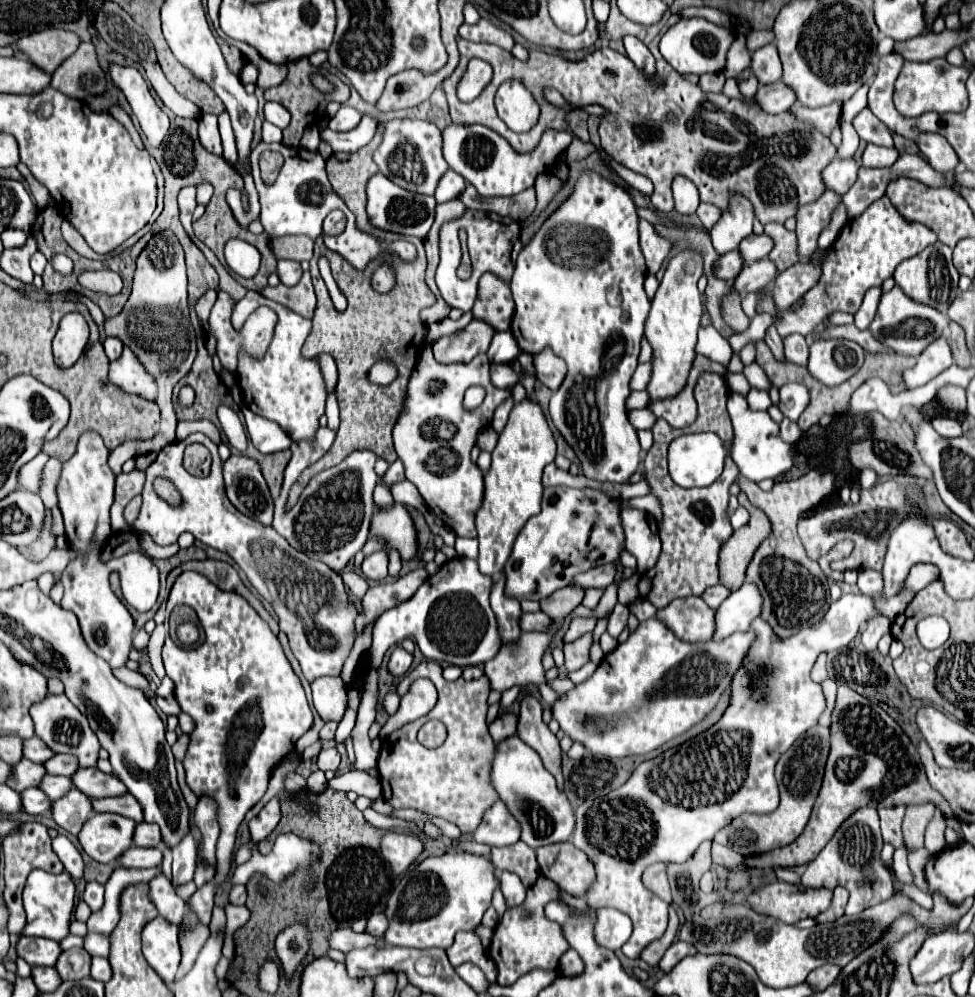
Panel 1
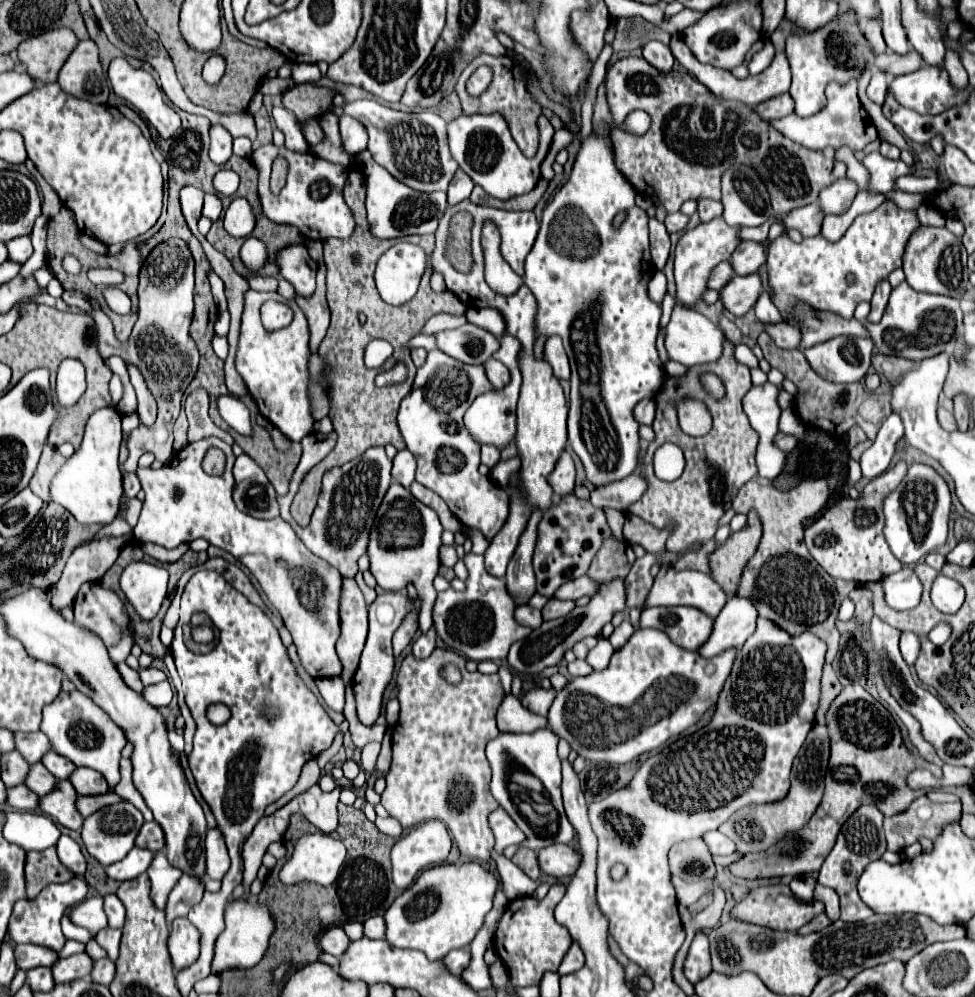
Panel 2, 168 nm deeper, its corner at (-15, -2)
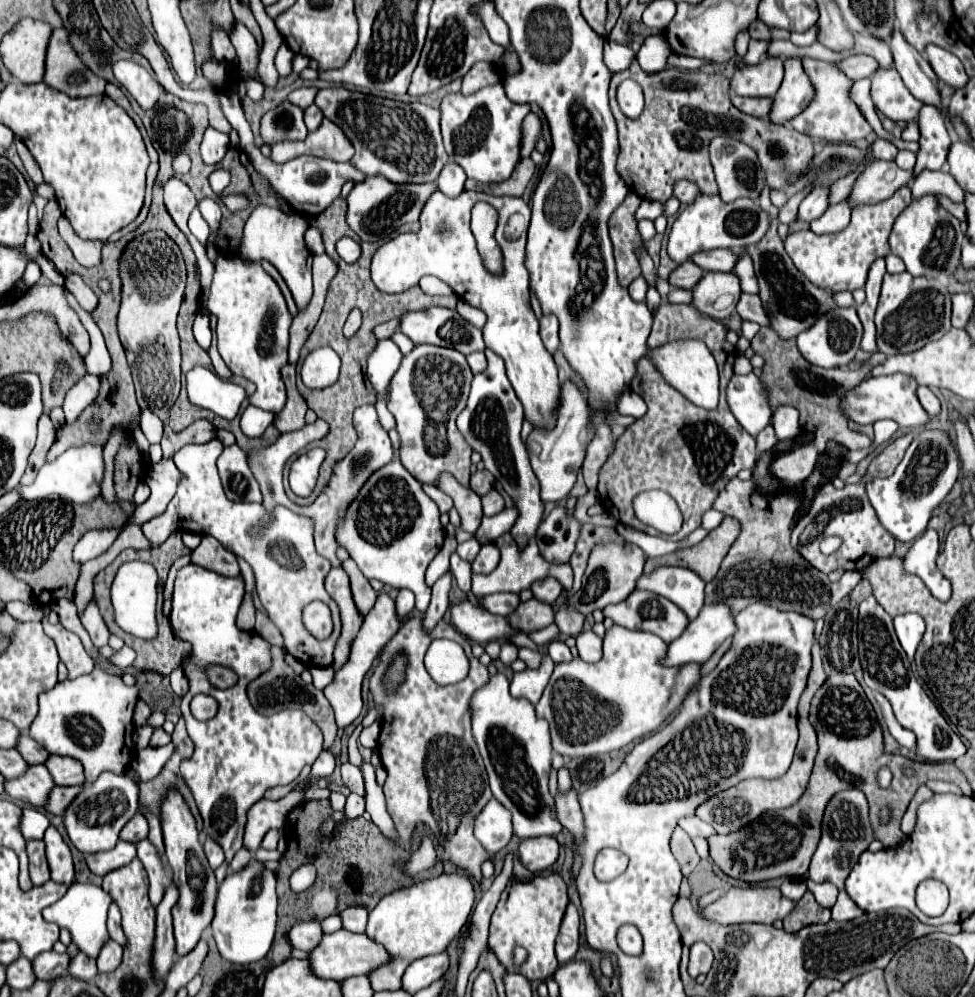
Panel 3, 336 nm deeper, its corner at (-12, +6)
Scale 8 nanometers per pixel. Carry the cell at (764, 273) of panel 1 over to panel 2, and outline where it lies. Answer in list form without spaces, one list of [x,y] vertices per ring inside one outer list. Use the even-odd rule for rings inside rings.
[[[752,273],[744,277],[736,275],[722,289],[722,303],[732,315],[744,315],[756,305],[762,293],[764,293],[764,287],[762,287],[760,273]]]

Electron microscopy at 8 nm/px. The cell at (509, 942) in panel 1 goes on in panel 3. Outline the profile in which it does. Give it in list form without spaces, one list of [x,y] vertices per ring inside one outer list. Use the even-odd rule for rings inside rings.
[[[551,873],[547,877],[533,877],[529,881],[519,881],[515,877],[509,879],[489,927],[489,947],[495,951],[499,961],[505,961],[505,965],[513,961],[515,945],[525,947],[529,953],[527,965],[523,965],[521,969],[513,969],[513,965],[509,965],[509,973],[521,973],[529,981],[543,981],[555,973],[555,937],[567,903],[567,885],[557,873]]]

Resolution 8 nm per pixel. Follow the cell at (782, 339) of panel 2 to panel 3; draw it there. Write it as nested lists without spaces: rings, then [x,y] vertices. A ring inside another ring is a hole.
[[[741,293],[739,301],[737,301],[737,313],[741,315],[741,319],[747,319],[747,321],[755,321],[759,325],[769,325],[769,319],[767,319],[767,313],[761,305],[761,299],[757,295],[749,295],[749,293]]]

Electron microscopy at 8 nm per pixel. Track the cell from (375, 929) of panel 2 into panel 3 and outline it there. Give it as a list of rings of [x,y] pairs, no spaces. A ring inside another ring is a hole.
[[[347,907],[339,913],[343,921],[343,929],[351,933],[365,933],[365,921],[367,921],[367,909],[361,907]]]

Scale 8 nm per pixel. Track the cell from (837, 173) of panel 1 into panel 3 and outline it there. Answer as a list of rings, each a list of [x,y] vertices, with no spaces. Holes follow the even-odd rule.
[[[813,189],[813,191],[801,201],[795,221],[799,221],[799,223],[811,223],[813,219],[821,217],[821,215],[825,213],[825,209],[829,207],[827,195],[829,195],[829,189]]]

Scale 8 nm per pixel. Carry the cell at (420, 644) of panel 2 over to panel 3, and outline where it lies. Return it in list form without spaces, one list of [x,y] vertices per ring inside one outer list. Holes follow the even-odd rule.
[[[447,571],[443,577],[437,579],[437,583],[431,587],[431,603],[429,603],[429,609],[423,617],[423,625],[427,629],[435,627],[437,621],[445,615],[447,607],[449,607],[449,591],[451,591],[451,573]]]

